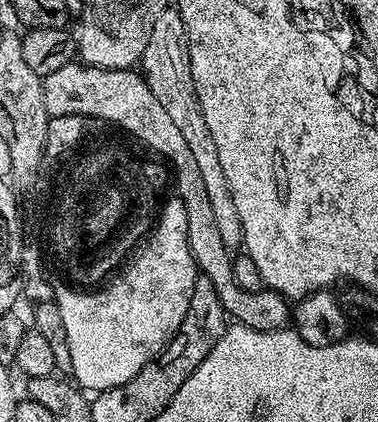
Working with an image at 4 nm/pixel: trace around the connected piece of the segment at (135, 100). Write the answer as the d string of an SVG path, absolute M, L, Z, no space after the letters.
M73 63L58 67L58 71L50 71L50 75L43 77L42 96L49 118L93 117L95 121L108 121L111 125L123 129L128 136L135 137L139 144L155 153L157 158L164 160L165 157L174 174L174 188L180 200L179 208L184 209L182 236L186 242L186 251L194 255L196 268L203 277L214 283L214 291L218 291L218 299L222 299L225 313L237 326L254 331L289 328L294 317L289 298L267 287L260 293L238 287L238 279L234 279L232 270L233 254L226 247L226 243L222 243L202 174L194 164L194 155L190 152L186 138L180 134L178 127L174 127L170 115L166 115L162 103L158 103L154 91L150 91L139 72L132 69L99 69L93 65Z

